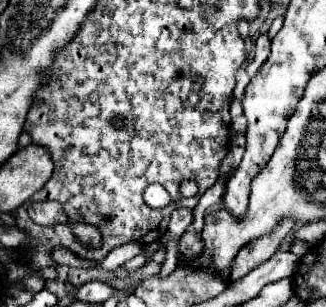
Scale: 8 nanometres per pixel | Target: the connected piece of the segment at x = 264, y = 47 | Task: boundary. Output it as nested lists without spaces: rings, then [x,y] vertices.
[[[262,33],[258,39],[256,39],[256,51],[254,51],[254,59],[250,61],[250,65],[246,67],[246,73],[252,77],[258,67],[264,63],[264,59],[270,55],[270,37],[268,33]]]

